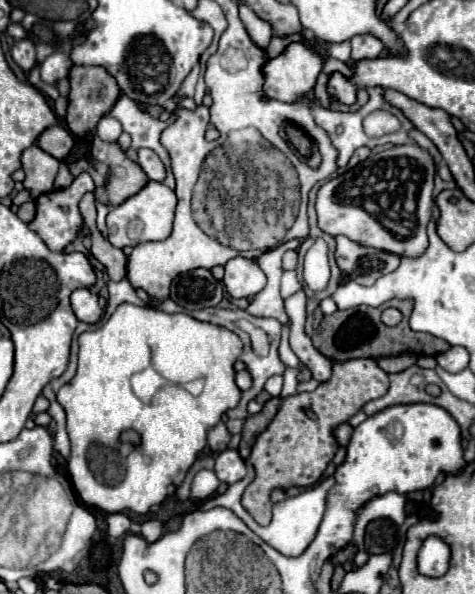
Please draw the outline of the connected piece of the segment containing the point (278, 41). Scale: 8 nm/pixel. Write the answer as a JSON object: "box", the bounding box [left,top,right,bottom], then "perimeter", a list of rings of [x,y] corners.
{"box":[266,32,302,58],"perimeter":[[[296,32],[296,34],[292,34],[292,36],[274,36],[274,38],[270,40],[270,46],[268,46],[268,50],[266,50],[268,58],[274,58],[274,56],[278,56],[278,54],[282,52],[282,48],[284,48],[286,44],[294,42],[294,40],[302,40],[302,34],[300,34],[300,32]]]}

